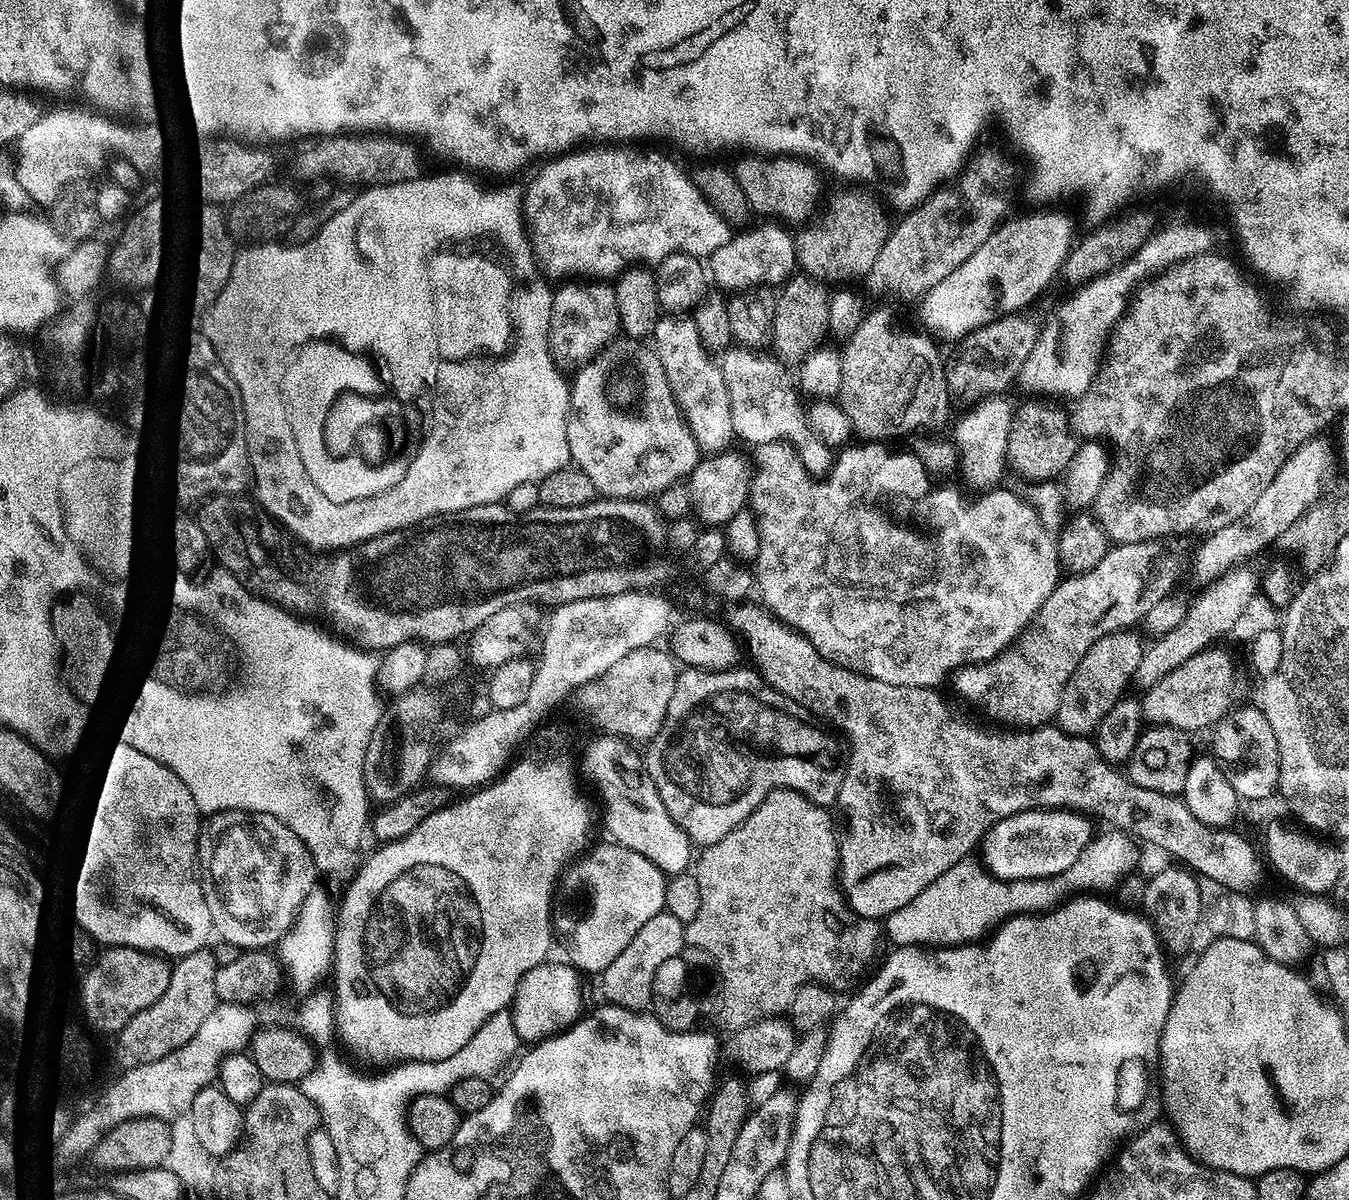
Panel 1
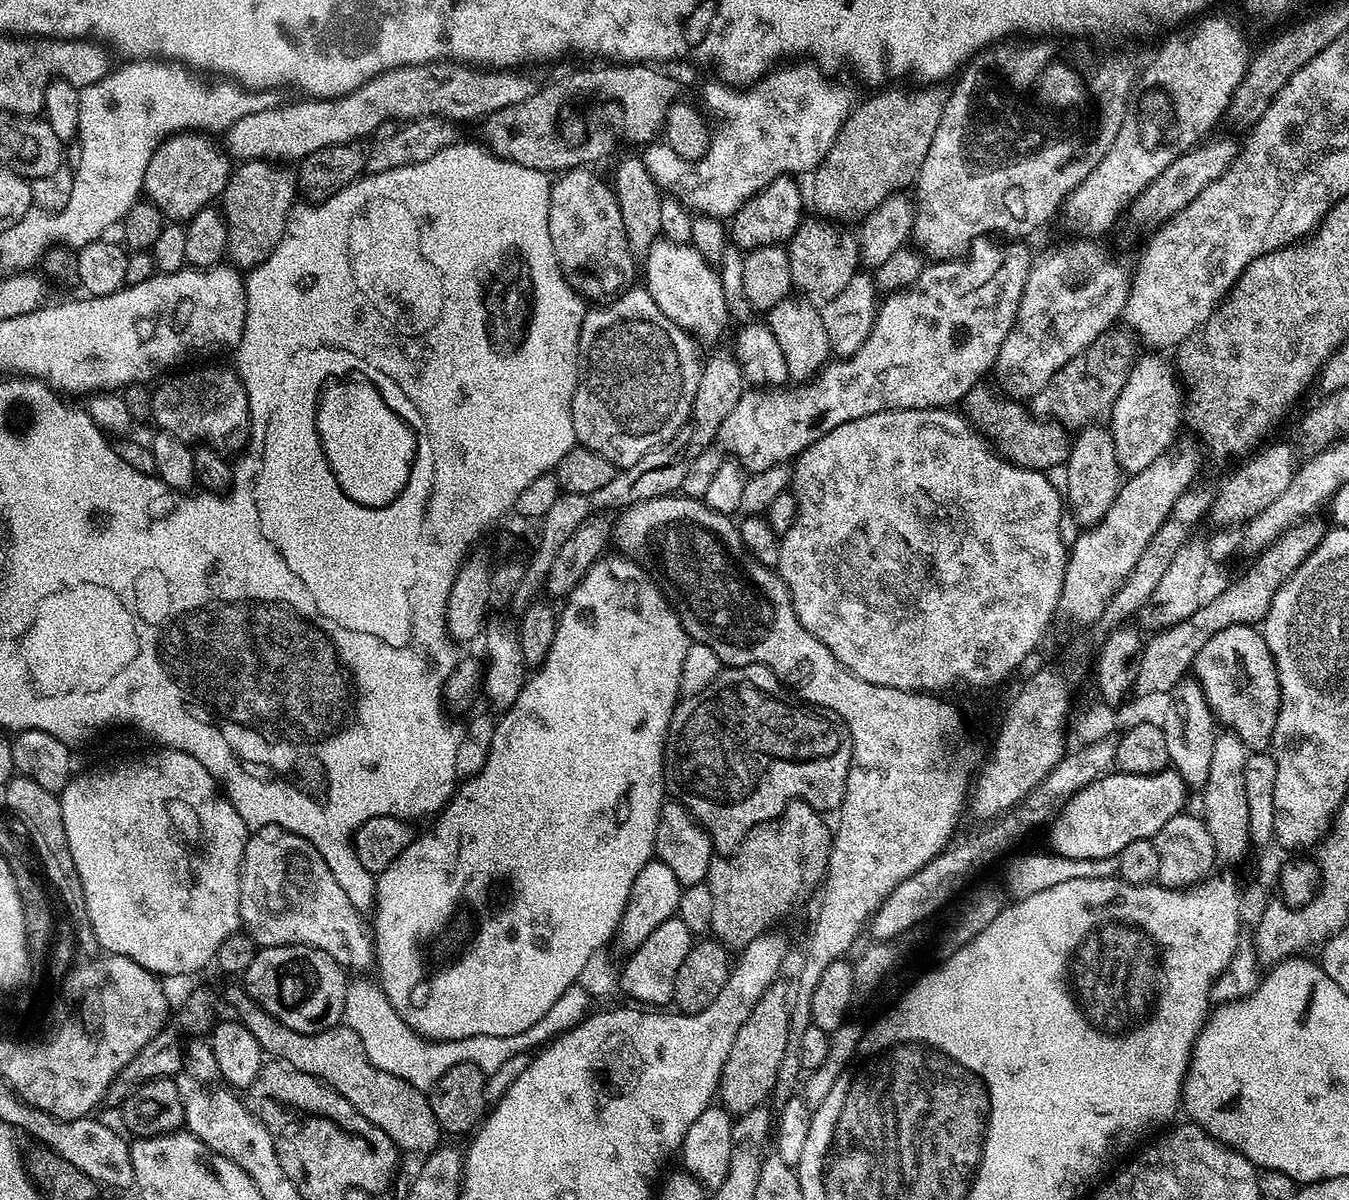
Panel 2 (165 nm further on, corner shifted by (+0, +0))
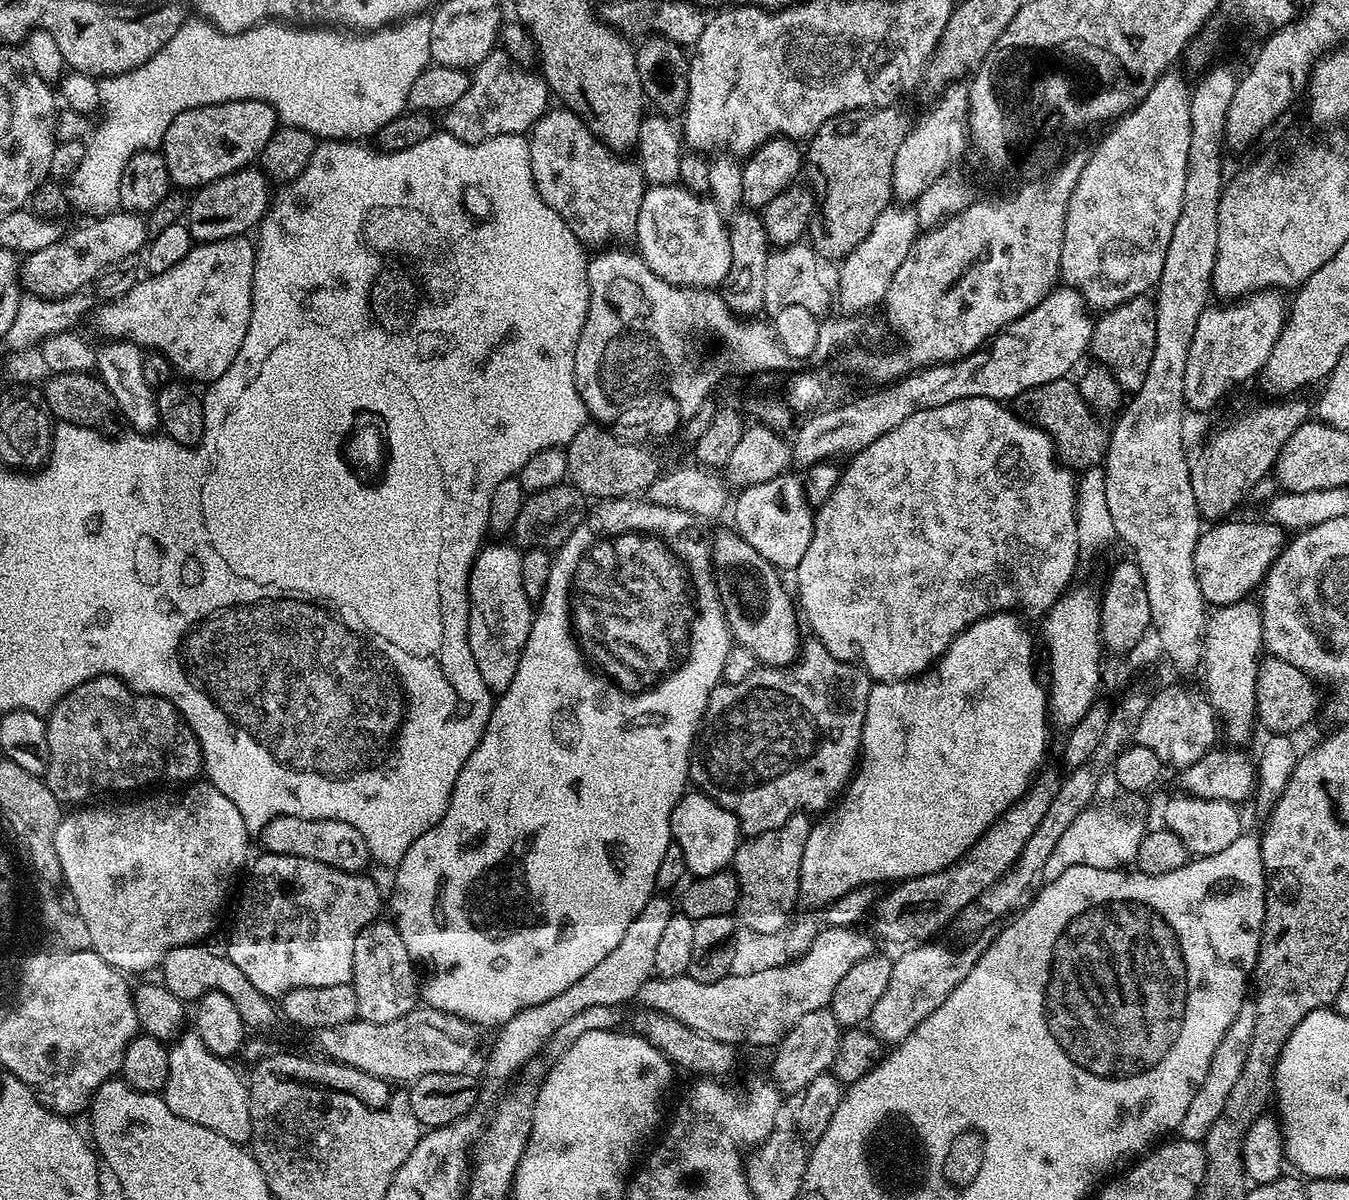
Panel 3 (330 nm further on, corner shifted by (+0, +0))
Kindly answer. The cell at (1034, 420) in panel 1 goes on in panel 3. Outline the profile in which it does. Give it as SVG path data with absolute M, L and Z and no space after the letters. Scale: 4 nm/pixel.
M1147 295L1136 296L1132 300L1127 300L1126 302L1122 302L1118 305L1117 308L1109 308L1107 311L1103 313L1104 316L1099 321L1098 319L1093 323L1092 326L1092 342L1090 345L1091 355L1096 355L1095 359L1099 361L1101 364L1105 364L1105 366L1111 370L1111 372L1115 372L1116 377L1118 378L1118 382L1120 383L1120 387L1124 389L1125 393L1133 394L1139 390L1146 379L1147 371L1150 369L1151 358L1154 357L1154 348L1155 348L1155 310L1156 305L1153 303L1151 299Z

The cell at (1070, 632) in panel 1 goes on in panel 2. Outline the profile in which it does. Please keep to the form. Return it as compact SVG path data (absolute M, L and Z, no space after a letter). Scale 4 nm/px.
M1271 444L1247 459L1244 462L1246 464L1238 469L1221 488L1215 489L1216 497L1210 513L1210 520L1216 523L1214 525L1223 529L1247 524L1249 520L1262 514L1262 510L1266 510L1270 502L1277 500L1286 491L1286 486L1290 486L1298 467L1296 452L1288 444Z

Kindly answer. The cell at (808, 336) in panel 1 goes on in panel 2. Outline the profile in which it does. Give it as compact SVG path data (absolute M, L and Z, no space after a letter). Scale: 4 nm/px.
M805 218L801 220L798 230L792 239L787 241L788 257L790 258L790 274L792 287L798 293L805 292L812 300L823 302L834 298L847 286L850 278L858 275L861 267L860 241L851 227L840 222L823 218Z

